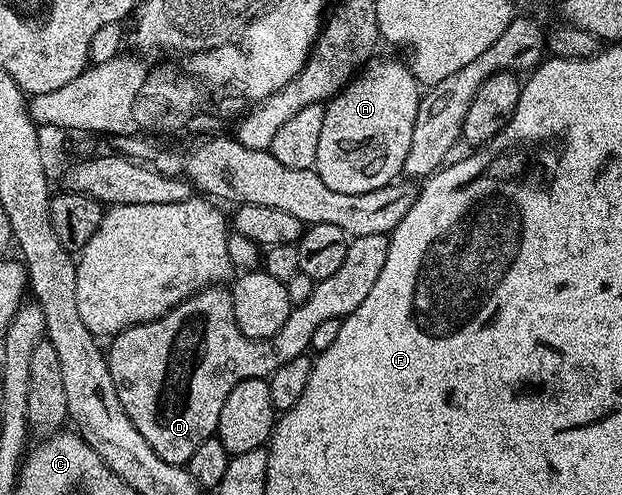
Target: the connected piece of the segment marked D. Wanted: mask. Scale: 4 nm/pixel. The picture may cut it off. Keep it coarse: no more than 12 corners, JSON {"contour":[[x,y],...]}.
{"contour":[[389,235],[353,239],[269,339],[224,286],[112,336],[115,393],[163,461],[223,401],[310,350],[371,293]]}

